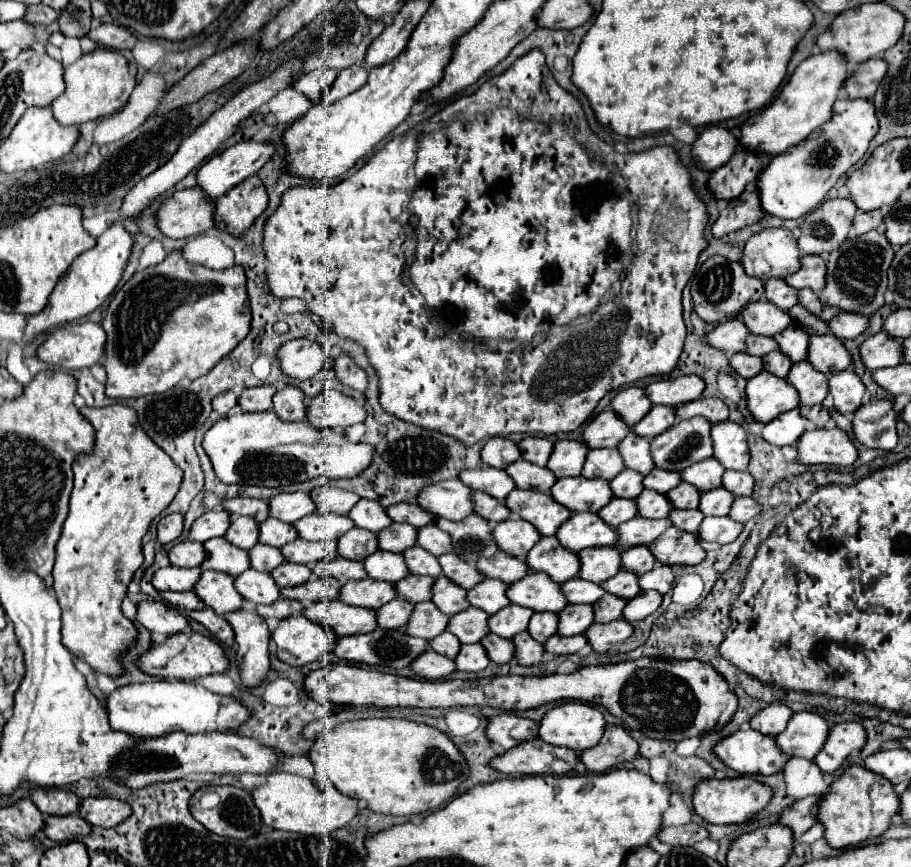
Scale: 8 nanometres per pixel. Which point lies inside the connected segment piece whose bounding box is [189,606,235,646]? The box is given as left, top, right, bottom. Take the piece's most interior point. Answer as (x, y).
(217, 625)

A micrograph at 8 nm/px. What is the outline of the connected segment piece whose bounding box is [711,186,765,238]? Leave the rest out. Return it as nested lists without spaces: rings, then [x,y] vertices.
[[[751,186],[751,190],[745,190],[741,196],[729,200],[729,204],[725,204],[725,208],[719,214],[719,220],[711,228],[713,236],[723,238],[729,232],[735,232],[759,222],[765,216],[759,196],[761,196],[759,188]]]

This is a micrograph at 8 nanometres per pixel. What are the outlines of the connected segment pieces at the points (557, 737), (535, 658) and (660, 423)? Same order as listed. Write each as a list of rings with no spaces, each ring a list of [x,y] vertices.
[[[565,702],[545,714],[539,724],[539,738],[553,746],[565,746],[575,752],[585,752],[599,744],[605,732],[603,714],[585,702]]]
[[[521,632],[513,638],[513,646],[517,648],[515,652],[515,662],[521,666],[535,666],[541,662],[545,650],[543,644],[535,642],[527,632]]]
[[[657,404],[647,412],[647,416],[633,430],[637,436],[651,440],[653,436],[659,436],[661,432],[669,430],[673,424],[675,424],[675,408]]]

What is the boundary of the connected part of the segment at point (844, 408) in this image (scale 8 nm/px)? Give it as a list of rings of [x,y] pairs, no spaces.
[[[849,368],[829,378],[829,394],[833,396],[833,408],[839,414],[847,416],[847,414],[853,414],[861,406],[865,386],[861,378]]]

